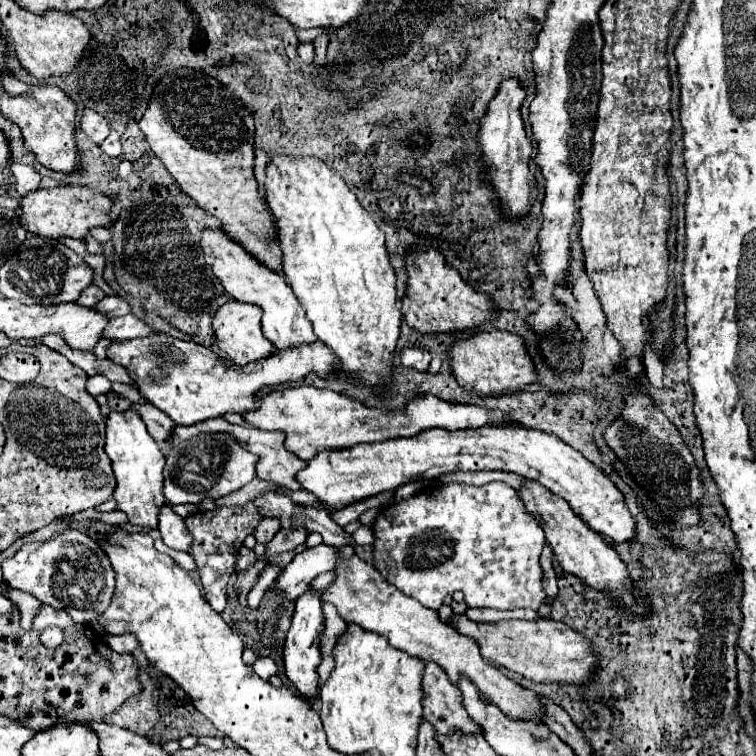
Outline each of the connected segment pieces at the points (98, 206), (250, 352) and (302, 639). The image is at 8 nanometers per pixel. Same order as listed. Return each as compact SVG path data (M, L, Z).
M66 184L66 186L30 192L20 204L20 210L22 210L20 222L28 232L34 232L42 238L70 236L70 238L84 240L92 228L96 228L96 226L108 228L112 224L110 208L112 208L112 200L108 196L104 196L102 192L94 192L88 186Z
M228 300L224 306L220 306L220 310L216 310L214 318L212 318L212 328L216 334L216 344L220 346L220 350L236 364L244 366L248 362L260 360L270 356L276 348L272 346L272 342L268 342L262 336L262 328L260 328L260 318L262 318L262 310L260 306L254 304L246 304L246 302L236 302L236 300Z
M308 588L298 600L296 600L296 610L292 618L292 626L286 636L284 644L284 668L286 676L294 682L294 686L304 694L304 696L316 696L318 692L318 674L316 668L322 660L320 654L320 636L324 632L324 612L322 612L322 600L320 600L322 590Z

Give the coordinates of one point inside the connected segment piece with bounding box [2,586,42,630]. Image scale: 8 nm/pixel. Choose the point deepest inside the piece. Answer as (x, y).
(27, 605)

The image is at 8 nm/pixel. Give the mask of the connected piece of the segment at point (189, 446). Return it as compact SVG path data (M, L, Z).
M198 434L182 444L182 450L168 450L164 466L164 496L170 504L200 502L202 498L222 498L240 490L256 476L256 454L244 450L230 434Z

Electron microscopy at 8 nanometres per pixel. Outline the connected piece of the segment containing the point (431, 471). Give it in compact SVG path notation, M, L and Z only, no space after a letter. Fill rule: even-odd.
M520 424L510 426L482 426L476 430L424 430L412 438L394 438L384 440L378 444L360 444L344 450L326 450L316 454L316 458L308 460L308 466L296 474L296 480L302 484L304 490L316 494L316 498L328 506L330 510L344 508L356 500L376 496L386 490L394 490L406 482L414 482L420 478L436 478L446 472L456 470L504 470L520 474L528 480L540 482L544 488L548 488L552 494L564 498L570 508L598 534L602 534L608 542L628 542L636 536L636 520L632 520L632 514L624 502L624 494L614 486L614 482L592 462L588 462L578 450L568 446L566 442L560 442L554 434L544 434L540 430L528 430Z

